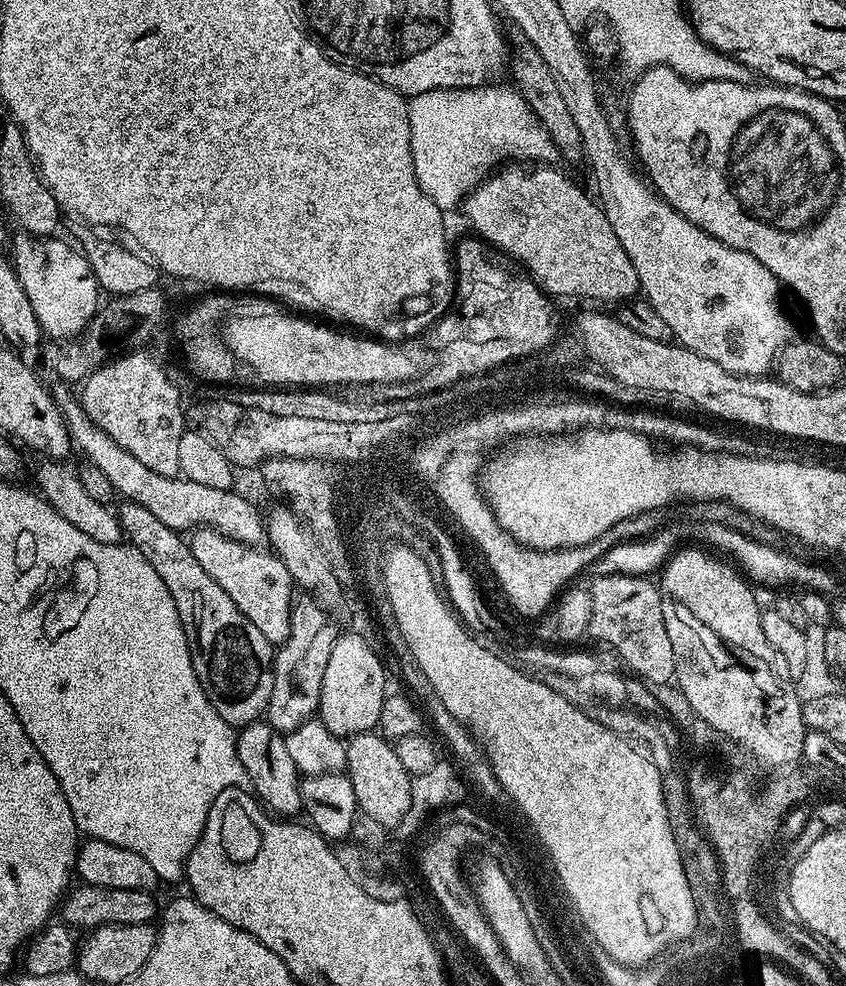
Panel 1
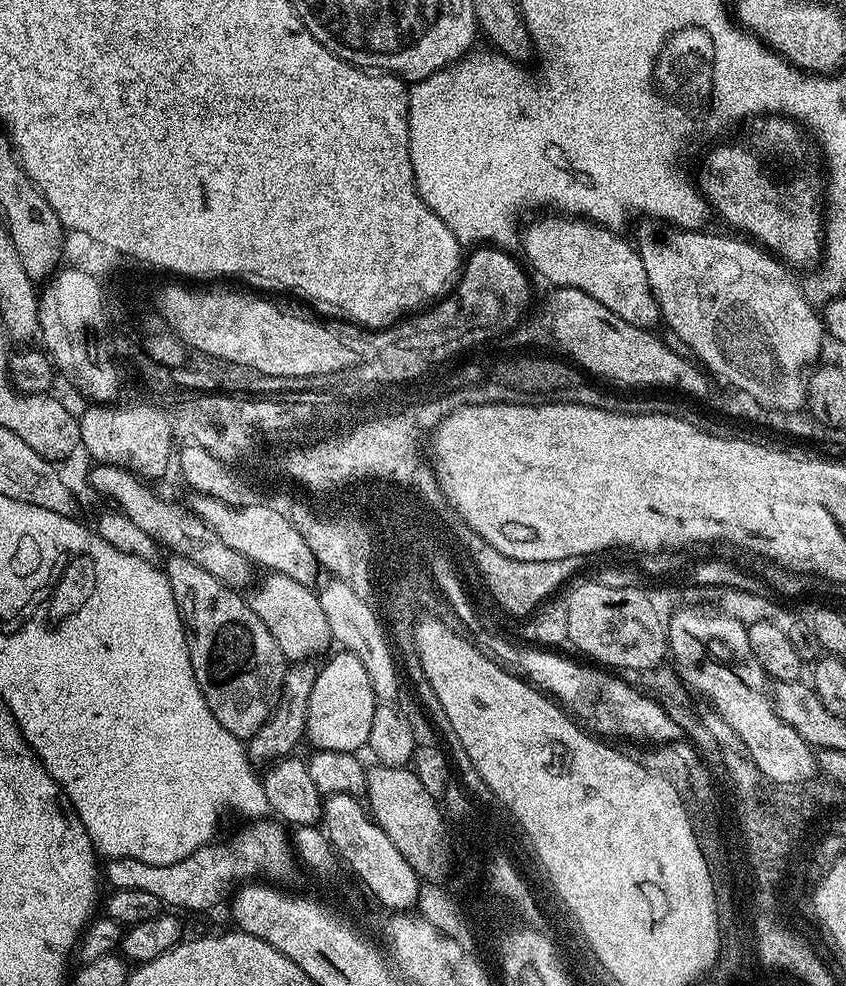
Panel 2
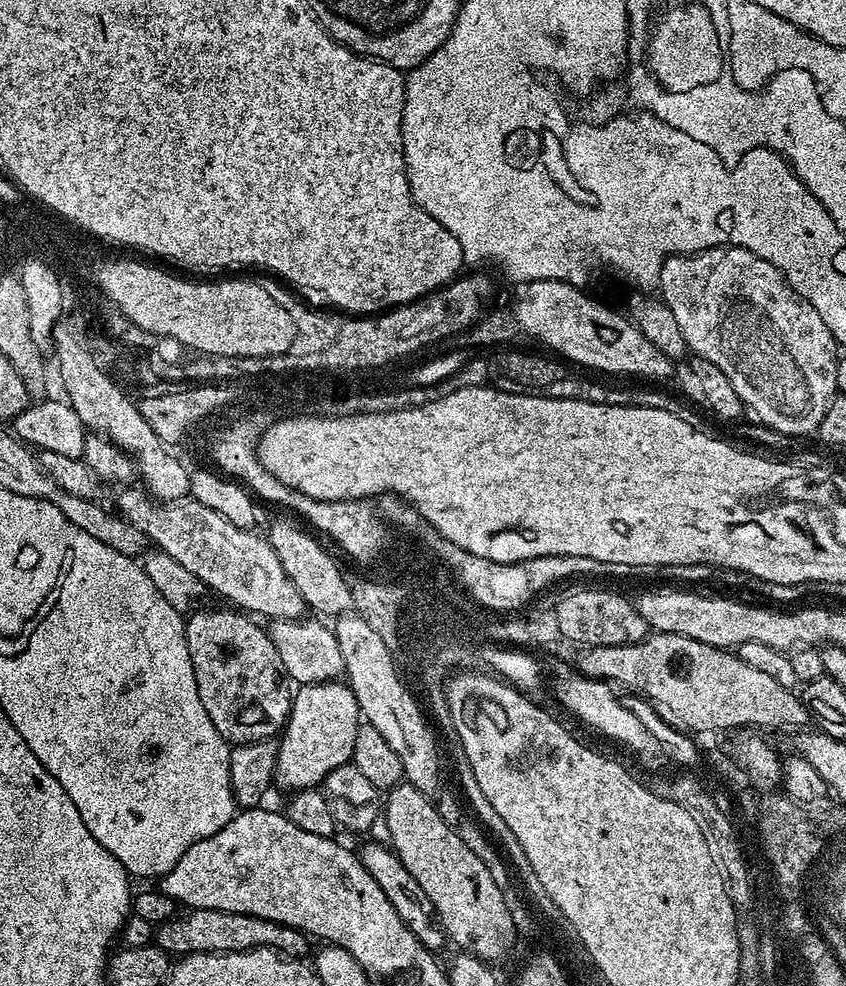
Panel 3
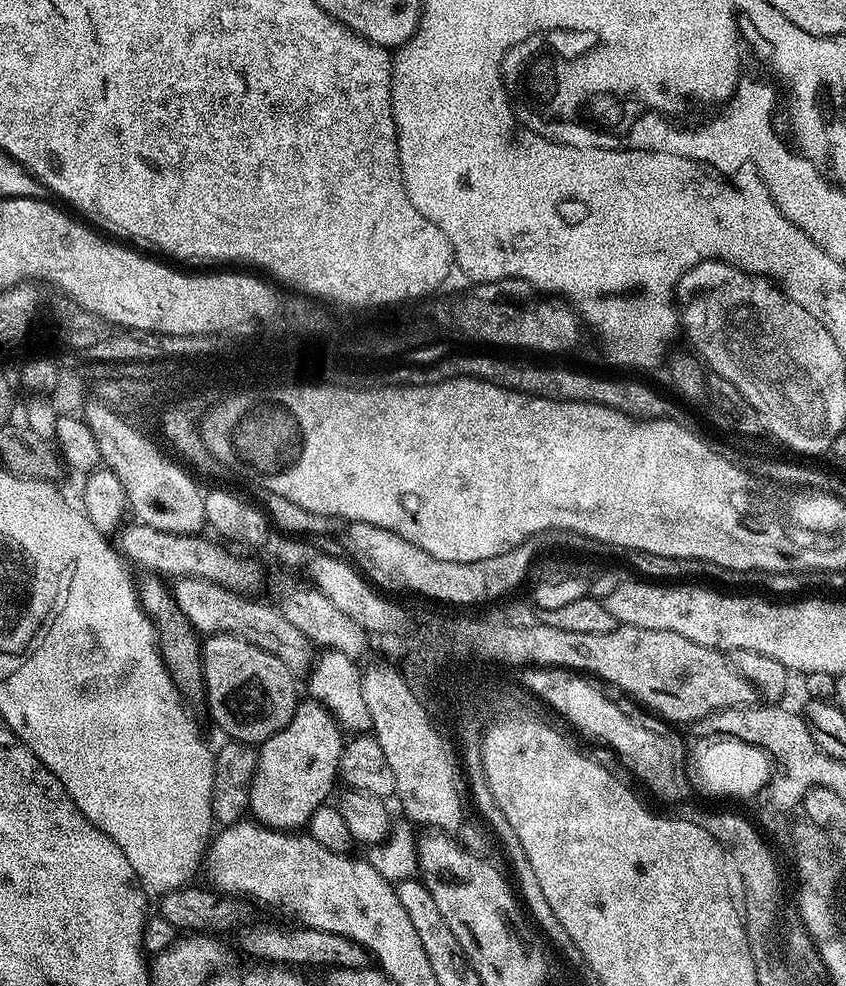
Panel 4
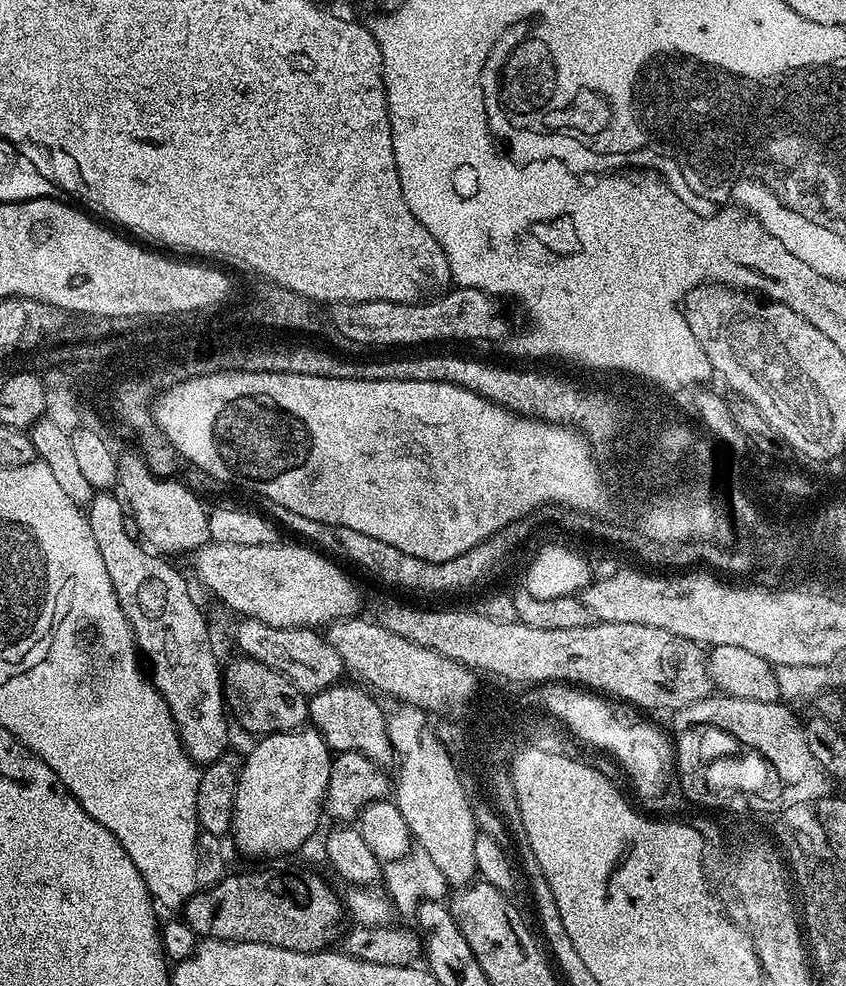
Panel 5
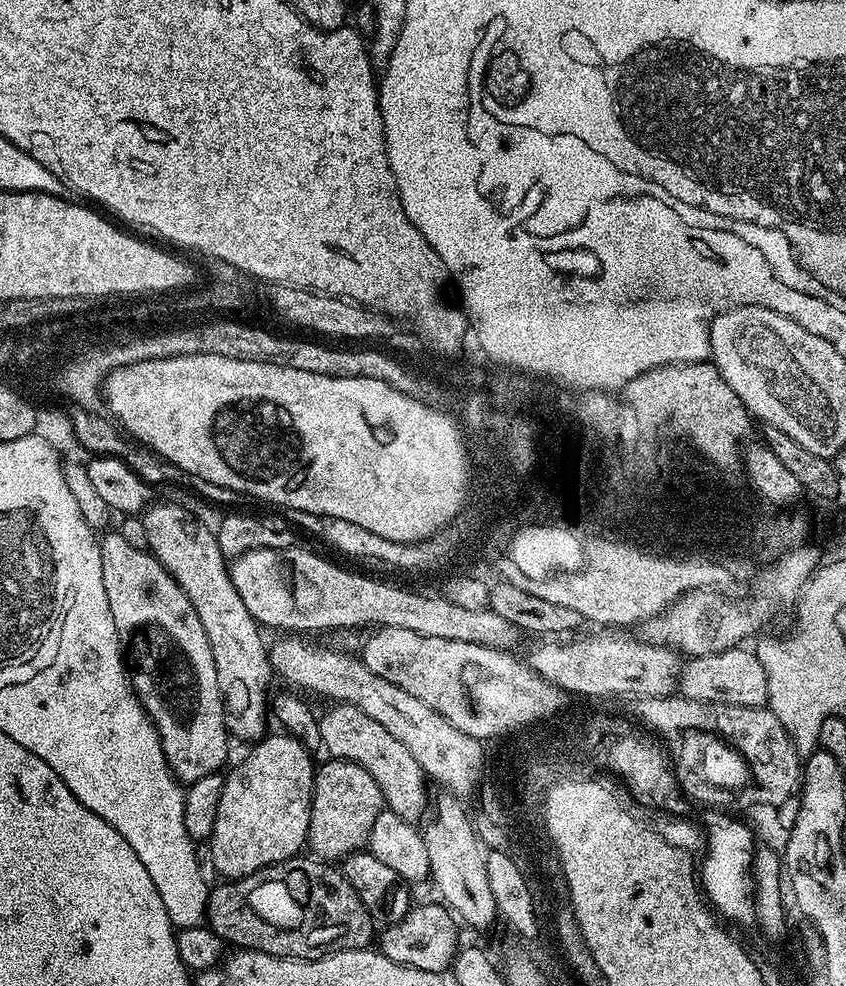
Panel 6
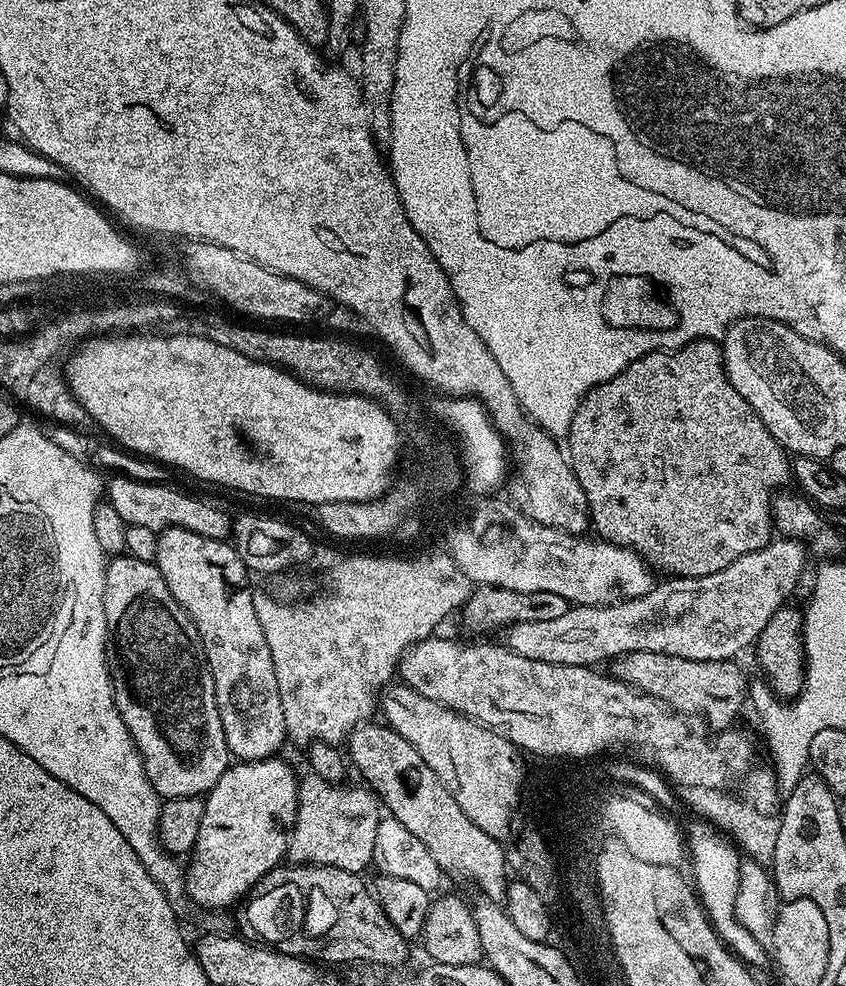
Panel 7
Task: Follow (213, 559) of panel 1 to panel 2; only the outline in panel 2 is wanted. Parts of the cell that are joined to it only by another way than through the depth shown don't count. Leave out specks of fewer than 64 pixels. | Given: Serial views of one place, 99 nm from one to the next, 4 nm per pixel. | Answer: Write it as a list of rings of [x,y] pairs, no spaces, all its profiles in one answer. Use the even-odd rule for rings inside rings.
[[[269,571],[264,581],[253,590],[250,603],[258,618],[268,630],[288,662],[304,662],[316,658],[319,652],[327,653],[333,643],[330,622],[322,610],[319,595],[309,585],[294,582],[282,574]]]

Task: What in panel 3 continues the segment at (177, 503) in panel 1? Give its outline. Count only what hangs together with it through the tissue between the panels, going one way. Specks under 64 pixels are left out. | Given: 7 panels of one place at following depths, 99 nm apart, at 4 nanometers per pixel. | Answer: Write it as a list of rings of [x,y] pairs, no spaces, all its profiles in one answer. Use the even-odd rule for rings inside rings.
[[[276,518],[271,521],[270,543],[274,554],[278,554],[278,560],[282,562],[282,568],[286,570],[290,580],[298,586],[298,592],[302,594],[305,605],[311,611],[312,608],[316,611],[313,613],[324,618],[329,618],[328,616],[339,618],[345,615],[353,607],[349,578],[340,573],[335,558],[310,533],[295,528],[291,523],[295,524],[288,518]]]

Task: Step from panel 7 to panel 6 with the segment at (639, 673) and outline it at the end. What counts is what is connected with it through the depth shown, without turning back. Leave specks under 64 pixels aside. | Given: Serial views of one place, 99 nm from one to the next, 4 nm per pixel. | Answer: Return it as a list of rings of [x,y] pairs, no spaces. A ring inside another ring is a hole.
[[[737,646],[715,652],[709,656],[693,656],[680,669],[678,681],[679,695],[691,700],[701,700],[707,704],[733,704],[739,708],[763,708],[768,703],[768,683],[766,670],[762,670],[762,659],[752,652],[747,652],[747,647]]]

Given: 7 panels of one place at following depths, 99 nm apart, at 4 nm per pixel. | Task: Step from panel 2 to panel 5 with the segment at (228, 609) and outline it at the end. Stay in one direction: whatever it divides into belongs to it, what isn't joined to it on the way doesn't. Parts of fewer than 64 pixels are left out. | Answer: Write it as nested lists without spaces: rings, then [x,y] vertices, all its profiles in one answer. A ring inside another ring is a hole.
[[[245,656],[238,658],[232,664],[225,665],[222,683],[227,709],[231,712],[233,719],[236,718],[244,729],[254,733],[254,736],[265,736],[276,732],[295,732],[309,721],[308,700],[305,693],[298,691],[297,687],[290,683],[281,672]]]

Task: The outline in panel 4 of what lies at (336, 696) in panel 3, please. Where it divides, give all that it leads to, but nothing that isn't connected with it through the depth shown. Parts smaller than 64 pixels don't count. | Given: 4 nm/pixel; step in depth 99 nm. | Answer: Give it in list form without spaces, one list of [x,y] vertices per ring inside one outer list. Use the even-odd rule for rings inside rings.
[[[301,699],[289,724],[259,745],[256,773],[248,795],[251,819],[281,832],[303,829],[314,810],[325,807],[327,800],[324,799],[338,784],[345,743],[342,729],[332,713],[314,699]]]

